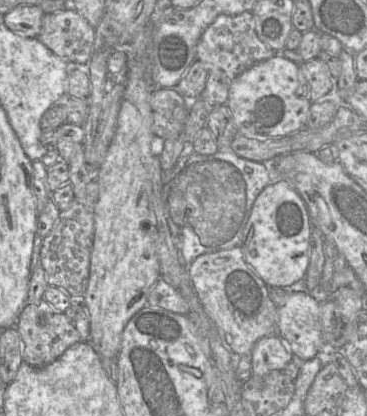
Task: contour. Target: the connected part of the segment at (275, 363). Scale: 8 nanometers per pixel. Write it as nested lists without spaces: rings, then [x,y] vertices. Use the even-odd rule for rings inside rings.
[[[273,334],[259,339],[249,357],[253,374],[264,375],[272,370],[282,371],[292,362],[294,355],[287,344],[277,334]]]

